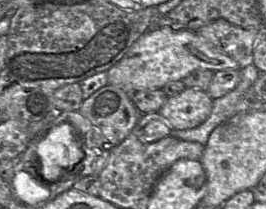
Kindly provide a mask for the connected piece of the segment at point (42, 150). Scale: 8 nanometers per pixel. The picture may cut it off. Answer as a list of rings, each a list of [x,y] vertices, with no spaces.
[[[67,122],[51,127],[36,145],[38,174],[55,183],[68,174],[84,157],[82,140],[76,128]]]

